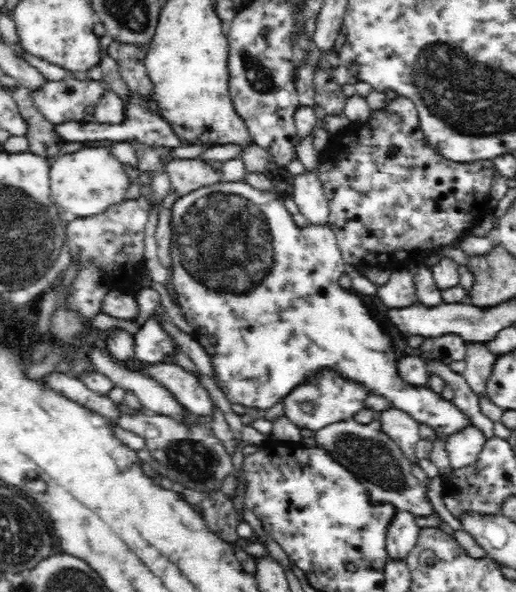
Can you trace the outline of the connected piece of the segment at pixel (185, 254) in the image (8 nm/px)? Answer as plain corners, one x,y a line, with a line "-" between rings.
223,180
217,183
208,184
193,191
186,192
179,196
169,212
170,225
172,230
170,254
172,257
172,285
178,295
178,302
183,317
193,327
190,333
197,343
203,346
207,355
211,358
212,368
218,386
225,392
231,403
241,404
246,408
271,409
276,403
291,393
294,387
305,382
310,382
319,370
329,368
335,370
347,378
355,380
369,388
369,393
382,395
391,402
391,407
405,411
411,415
417,423
426,423
432,428
437,437
446,439
448,435
457,432
459,428
473,426
470,419
452,402
445,401
439,393
431,390
429,386
407,385
399,377
397,360
393,353
393,346
389,336
381,330
379,323
371,315
367,306
361,301
358,293
347,293
339,287
338,279
347,271
346,261
342,258
341,250
337,245
336,232
328,224
308,224
306,227
299,227
293,222
293,216
285,208
282,194
275,190
260,189
243,180

